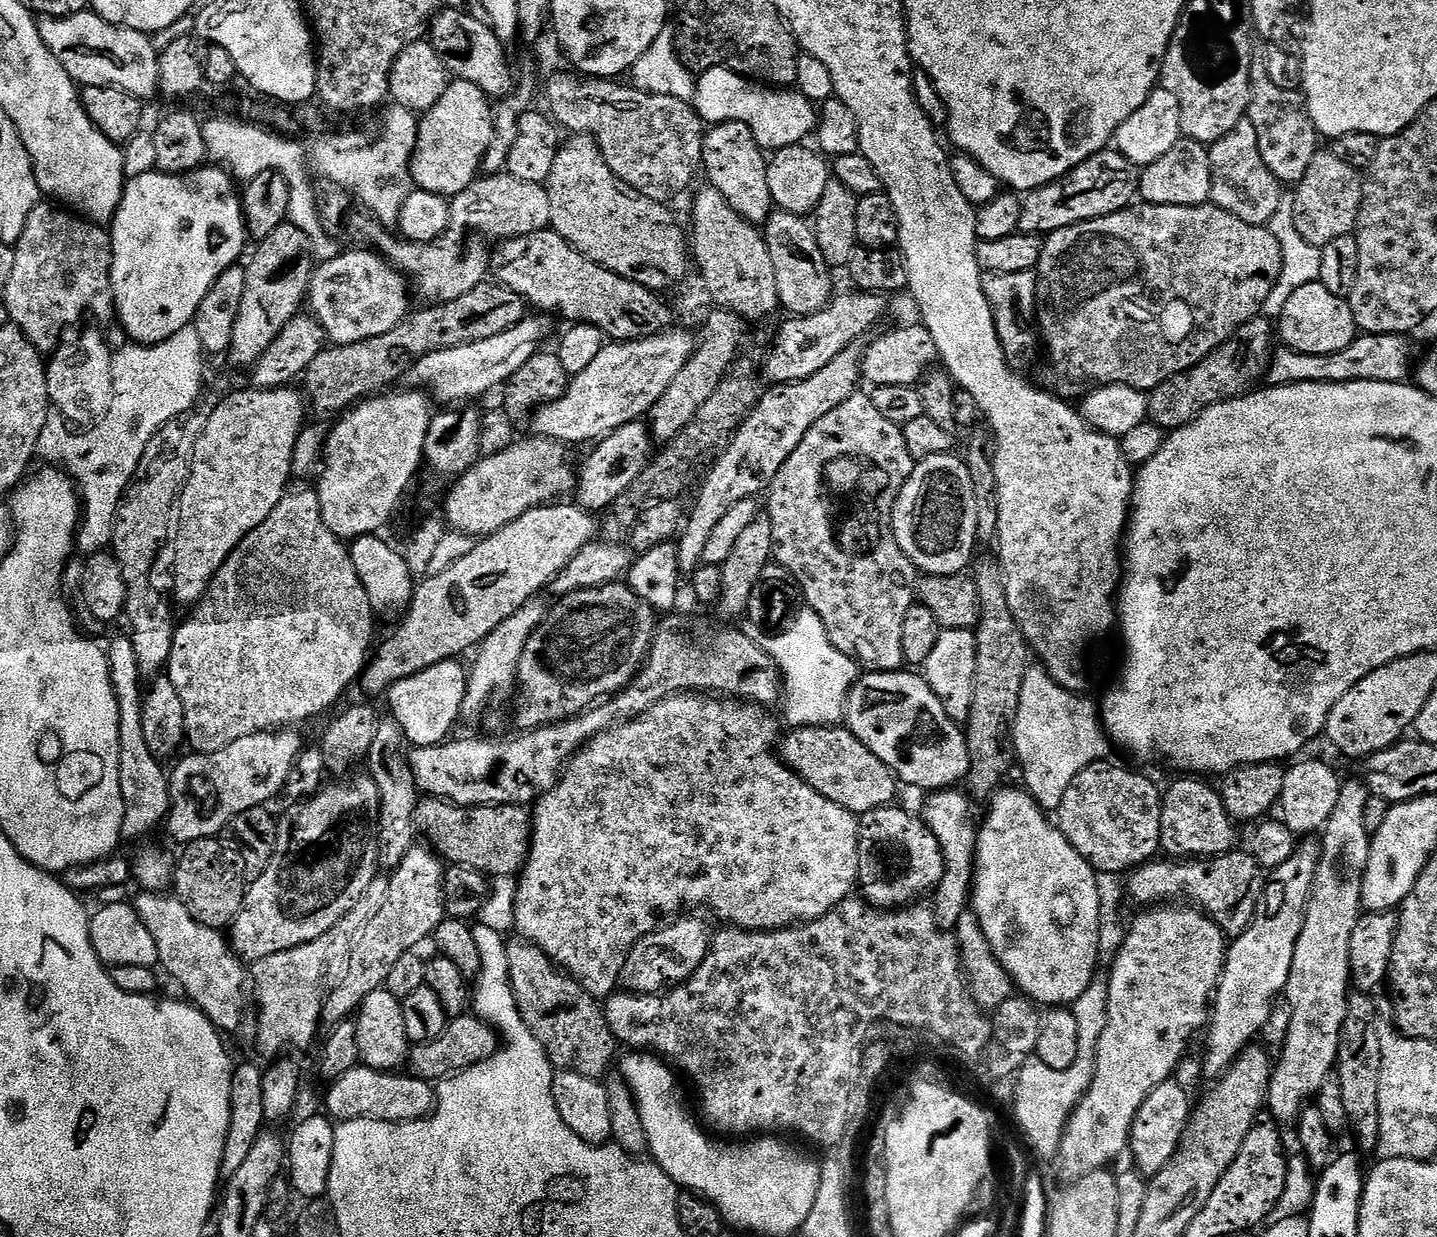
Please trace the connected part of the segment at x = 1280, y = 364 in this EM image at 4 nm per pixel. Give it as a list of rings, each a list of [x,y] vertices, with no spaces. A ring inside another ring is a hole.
[[[1367,334],[1357,335],[1346,350],[1338,354],[1302,354],[1292,348],[1277,347],[1272,353],[1272,361],[1266,377],[1269,385],[1278,384],[1345,384],[1361,380],[1362,382],[1390,382],[1399,384],[1409,375],[1412,360],[1412,348],[1408,345],[1407,335]]]

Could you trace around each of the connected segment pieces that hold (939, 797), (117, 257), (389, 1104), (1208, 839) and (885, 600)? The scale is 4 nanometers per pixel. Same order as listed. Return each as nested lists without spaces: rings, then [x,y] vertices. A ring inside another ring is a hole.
[[[941,790],[933,792],[927,798],[922,811],[922,819],[928,829],[938,838],[938,846],[942,846],[944,859],[944,873],[940,885],[934,890],[930,900],[932,913],[940,928],[955,929],[958,918],[969,911],[970,897],[974,883],[974,869],[976,867],[976,842],[978,839],[977,821],[972,821],[973,801],[960,790]]]
[[[201,166],[176,176],[172,172],[151,170],[127,181],[124,196],[110,225],[112,274],[110,296],[124,328],[140,346],[160,344],[178,334],[196,319],[202,298],[216,279],[244,252],[244,206],[237,181],[231,171],[220,166]]]
[[[358,1066],[354,1070],[346,1070],[337,1080],[327,1085],[328,1093],[324,1096],[324,1104],[327,1115],[333,1121],[345,1120],[385,1120],[391,1124],[405,1124],[411,1120],[422,1120],[433,1111],[436,1102],[436,1089],[429,1081],[421,1080],[420,1077],[411,1074],[397,1074],[392,1070],[378,1068],[366,1068]]]
[[[1180,778],[1162,792],[1162,826],[1160,827],[1160,847],[1172,858],[1207,858],[1221,856],[1223,852],[1233,851],[1236,840],[1234,821],[1229,816],[1222,802],[1219,791],[1208,784],[1203,784],[1200,778]]]
[[[853,394],[830,414],[818,418],[814,426],[798,442],[795,450],[786,458],[766,489],[768,509],[766,515],[772,527],[772,554],[775,563],[781,564],[795,578],[807,607],[813,608],[826,626],[830,642],[842,654],[846,654],[857,665],[877,672],[890,672],[904,664],[902,654],[902,618],[914,602],[914,585],[918,579],[918,569],[902,554],[898,542],[892,535],[884,534],[876,540],[876,520],[872,515],[876,508],[868,504],[864,512],[868,517],[857,528],[848,532],[848,552],[840,545],[836,533],[836,500],[832,497],[832,484],[828,481],[828,467],[831,464],[848,464],[848,488],[856,492],[860,487],[880,488],[885,484],[891,490],[899,490],[910,478],[917,466],[910,450],[906,450],[906,440],[901,425],[890,422],[878,414],[871,395]]]

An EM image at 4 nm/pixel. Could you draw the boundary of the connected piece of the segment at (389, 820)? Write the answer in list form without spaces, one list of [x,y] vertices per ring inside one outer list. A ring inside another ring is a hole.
[[[390,714],[377,719],[374,742],[366,757],[367,775],[372,777],[374,786],[378,786],[380,795],[380,855],[381,869],[395,870],[400,867],[402,858],[417,843],[417,829],[414,827],[416,807],[420,804],[422,793],[416,786],[416,779],[406,767],[406,741],[398,722]]]

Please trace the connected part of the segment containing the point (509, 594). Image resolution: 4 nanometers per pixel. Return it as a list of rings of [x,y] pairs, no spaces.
[[[553,502],[545,504],[542,508],[532,508],[526,514],[522,514],[522,518],[518,518],[514,522],[510,522],[506,526],[502,526],[502,530],[498,530],[493,536],[483,537],[483,539],[476,543],[474,550],[471,550],[470,554],[466,554],[464,557],[458,558],[457,561],[453,562],[452,565],[447,566],[446,570],[443,570],[440,574],[434,574],[433,576],[425,575],[423,577],[424,581],[422,581],[421,584],[419,581],[419,583],[415,585],[412,593],[412,600],[408,603],[407,609],[402,616],[404,621],[397,626],[396,633],[394,633],[380,649],[377,647],[374,655],[367,661],[366,667],[362,672],[362,682],[364,680],[365,690],[372,696],[378,695],[379,692],[380,695],[387,693],[388,689],[394,687],[402,678],[418,674],[422,670],[429,668],[430,666],[434,666],[443,660],[463,657],[463,652],[466,651],[471,644],[472,647],[480,645],[482,641],[484,641],[487,636],[502,623],[503,620],[510,618],[510,614],[517,612],[523,604],[527,604],[529,600],[533,599],[533,597],[540,593],[538,591],[542,588],[547,589],[549,585],[551,585],[552,580],[559,575],[560,571],[562,571],[568,563],[570,563],[571,559],[574,558],[574,556],[578,554],[583,547],[594,540],[594,537],[598,532],[598,520],[593,513],[581,508],[579,503],[564,503],[568,502]]]

